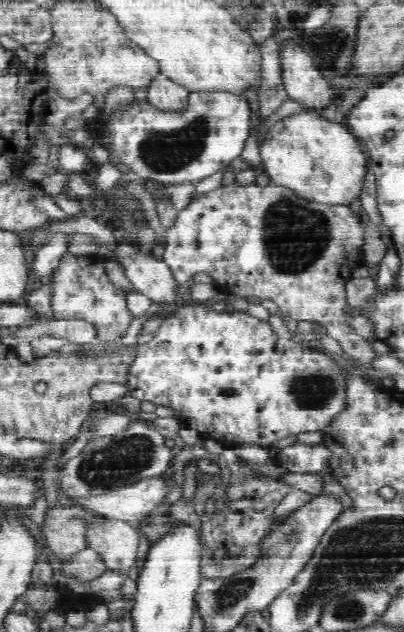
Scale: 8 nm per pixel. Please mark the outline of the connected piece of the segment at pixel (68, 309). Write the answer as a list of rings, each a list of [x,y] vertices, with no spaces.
[[[105,249],[84,255],[66,251],[45,281],[50,288],[50,316],[89,323],[96,332],[96,340],[102,342],[121,338],[135,319],[127,302],[128,293],[112,285],[106,274],[106,261],[110,259],[112,254]]]

